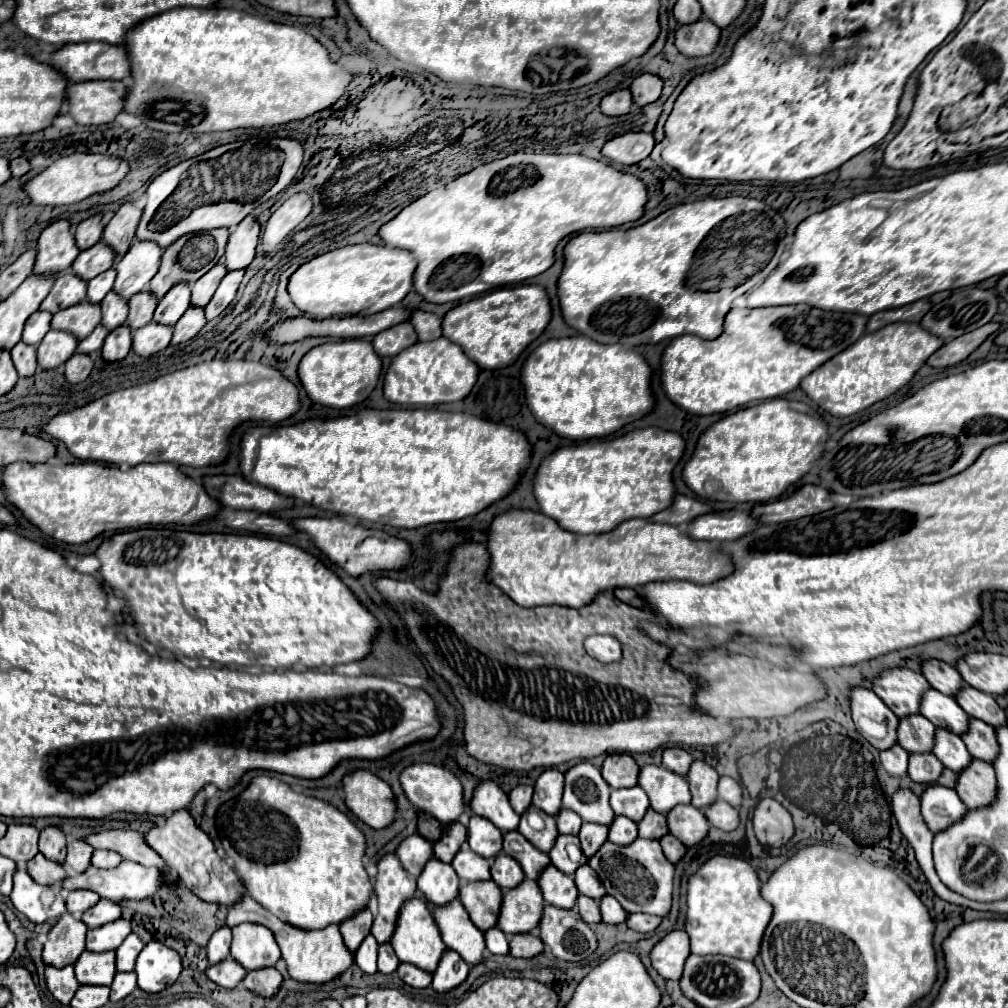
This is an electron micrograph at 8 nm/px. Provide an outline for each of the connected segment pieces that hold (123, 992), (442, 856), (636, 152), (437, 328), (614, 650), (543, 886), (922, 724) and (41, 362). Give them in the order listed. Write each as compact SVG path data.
M118 972L112 982L110 1002L120 1002L136 990L136 974L134 972Z
M462 824L444 826L442 838L434 844L434 856L442 862L452 862L452 856L456 856L464 840L466 840L466 828Z
M626 132L604 144L602 156L610 158L616 164L638 164L654 148L654 136L646 132Z
M412 312L412 326L418 334L420 342L428 342L428 340L436 340L442 336L442 318L438 318L436 314L430 312Z
M590 636L590 656L600 662L616 662L622 656L622 646L612 636Z
M548 866L540 878L538 878L538 886L544 894L544 900L552 906L558 906L558 908L574 908L576 906L576 900L580 896L576 884L574 884L574 878L572 876L566 876L562 874L558 868L554 866Z
M914 714L900 720L898 744L908 754L932 752L934 736L936 736L936 726L930 720L926 720L922 714Z
M50 330L42 342L38 344L38 366L42 370L54 370L60 364L64 364L76 350L78 340L68 334L68 332L60 332L60 330Z

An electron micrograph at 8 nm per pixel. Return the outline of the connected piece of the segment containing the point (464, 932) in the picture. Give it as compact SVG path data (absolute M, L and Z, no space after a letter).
M458 900L450 902L448 906L444 908L436 908L436 906L430 906L428 908L432 910L436 922L438 922L438 928L440 928L440 934L446 942L446 946L454 952L458 952L462 956L462 960L468 964L468 966L476 966L484 960L484 950L486 950L486 944L484 944L484 932L480 932L468 912L462 908L462 904Z

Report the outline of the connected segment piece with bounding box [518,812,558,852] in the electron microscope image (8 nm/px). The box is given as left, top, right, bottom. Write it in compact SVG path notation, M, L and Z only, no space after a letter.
M540 812L540 816L542 816L544 822L546 822L546 828L544 828L542 832L536 832L536 830L532 830L532 828L528 826L526 814L524 814L522 820L520 820L518 832L520 832L526 840L530 840L536 848L540 848L542 852L550 852L550 850L552 850L552 844L556 842L556 836L558 836L558 830L556 830L556 818L554 818L554 816L548 816L546 812Z

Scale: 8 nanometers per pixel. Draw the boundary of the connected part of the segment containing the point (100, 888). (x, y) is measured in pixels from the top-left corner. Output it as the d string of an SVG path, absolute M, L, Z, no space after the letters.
M122 860L116 868L110 868L110 870L102 870L102 868L90 866L80 876L72 874L72 876L62 880L64 892L70 892L70 890L92 890L100 898L106 898L106 900L112 900L112 902L120 902L120 900L126 900L126 898L132 898L132 900L150 898L150 896L154 896L158 892L160 886L162 886L162 880L160 880L158 868L146 868L146 866L130 862L130 860Z

